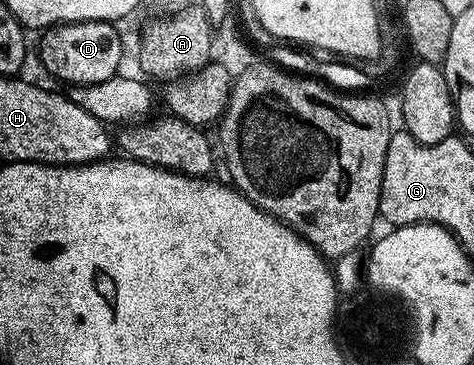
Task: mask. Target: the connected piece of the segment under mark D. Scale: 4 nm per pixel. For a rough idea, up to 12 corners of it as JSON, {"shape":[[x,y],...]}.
{"shape":[[108,20],[46,31],[39,55],[57,82],[118,75],[121,36]]}

